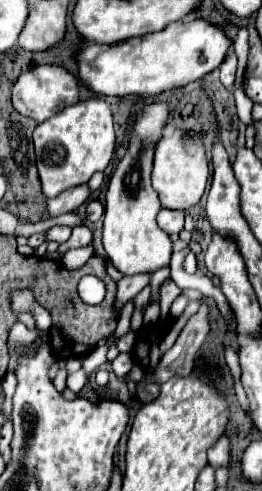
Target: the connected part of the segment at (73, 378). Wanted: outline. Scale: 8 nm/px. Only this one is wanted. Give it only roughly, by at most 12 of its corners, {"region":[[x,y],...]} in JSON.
{"region":[[81,368],[67,377],[66,386],[79,393],[87,381]]}

